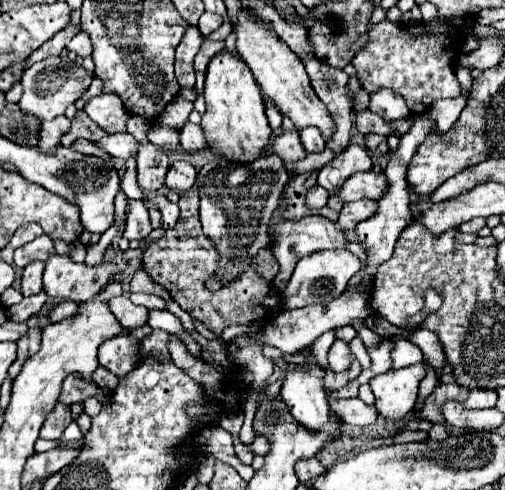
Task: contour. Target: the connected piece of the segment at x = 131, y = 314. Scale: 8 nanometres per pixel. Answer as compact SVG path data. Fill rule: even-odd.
M116 297L110 301L110 309L126 331L134 331L148 323L148 309L134 305L128 297Z

